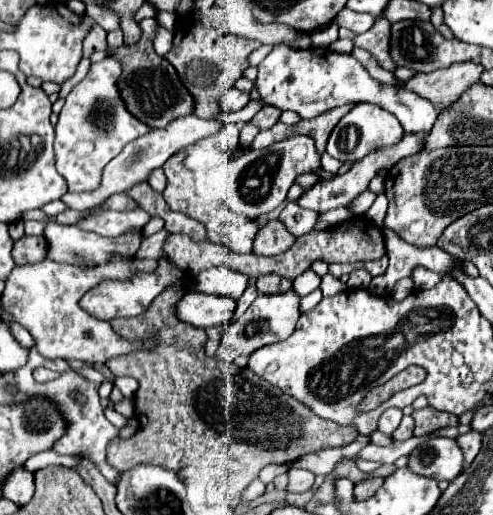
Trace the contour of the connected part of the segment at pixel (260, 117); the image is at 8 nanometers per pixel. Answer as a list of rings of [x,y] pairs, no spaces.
[[[263,105],[263,109],[253,117],[251,123],[257,129],[271,129],[279,121],[279,117],[281,117],[281,109],[277,109],[273,105]]]

